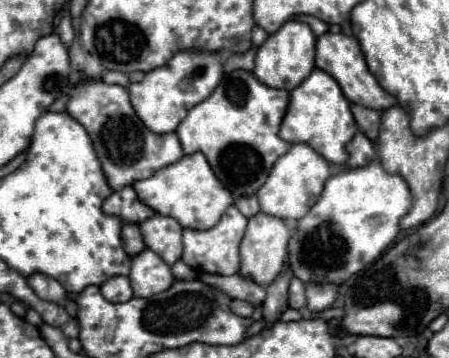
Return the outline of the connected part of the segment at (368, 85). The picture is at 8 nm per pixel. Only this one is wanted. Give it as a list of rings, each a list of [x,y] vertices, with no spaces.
[[[324,33],[324,35],[320,35],[318,41],[316,41],[316,67],[330,73],[338,81],[346,99],[352,101],[352,103],[358,103],[358,105],[364,105],[364,107],[370,107],[370,109],[378,109],[378,111],[384,111],[384,109],[396,105],[396,99],[392,95],[388,95],[378,85],[376,77],[368,71],[366,59],[360,51],[356,37],[348,37],[344,33]]]

